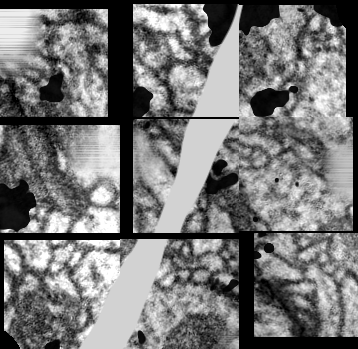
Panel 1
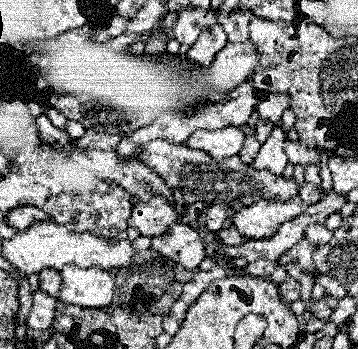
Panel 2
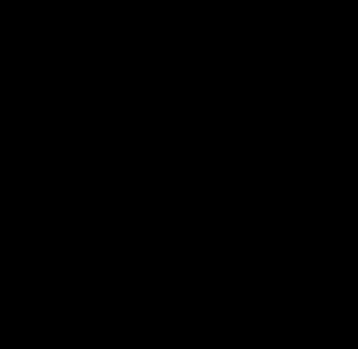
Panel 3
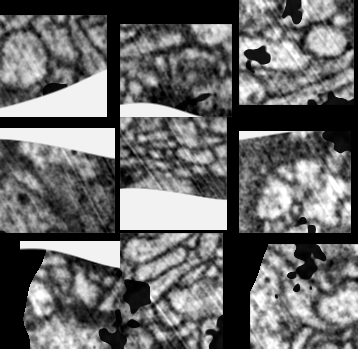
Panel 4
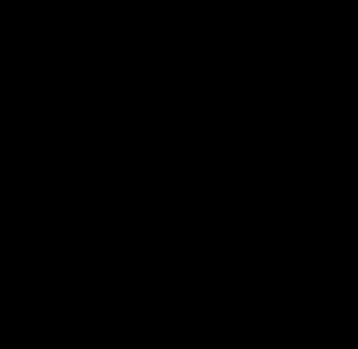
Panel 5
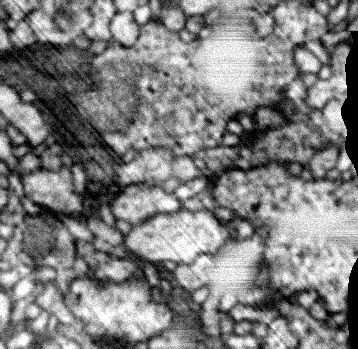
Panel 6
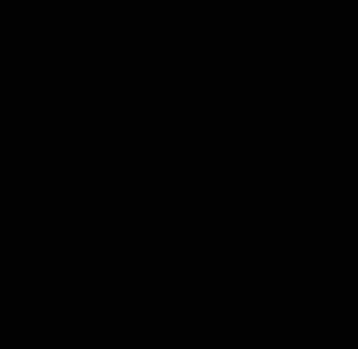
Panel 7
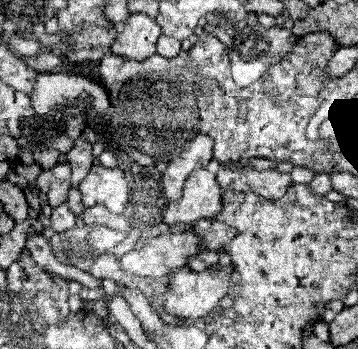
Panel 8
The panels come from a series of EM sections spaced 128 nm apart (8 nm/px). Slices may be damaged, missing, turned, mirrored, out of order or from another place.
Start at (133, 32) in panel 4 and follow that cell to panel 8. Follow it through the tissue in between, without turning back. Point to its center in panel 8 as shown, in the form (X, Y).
(343, 60)

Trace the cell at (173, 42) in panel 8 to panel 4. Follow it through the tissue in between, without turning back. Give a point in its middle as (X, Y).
(186, 155)

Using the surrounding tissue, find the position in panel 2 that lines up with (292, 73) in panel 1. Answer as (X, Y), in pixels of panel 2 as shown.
(176, 321)

